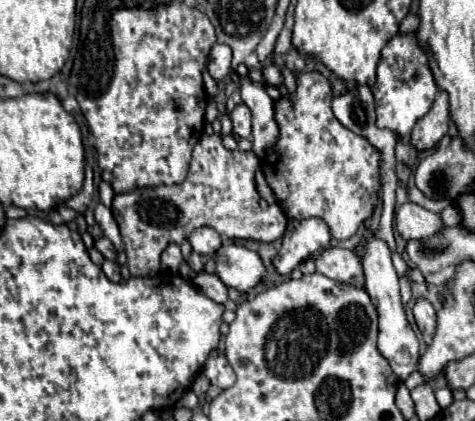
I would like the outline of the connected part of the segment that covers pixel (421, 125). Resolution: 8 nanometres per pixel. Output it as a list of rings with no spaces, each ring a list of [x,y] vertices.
[[[439,89],[429,113],[425,113],[415,123],[411,133],[411,145],[417,147],[419,151],[431,149],[447,133],[447,125],[449,125],[449,95],[447,91]]]

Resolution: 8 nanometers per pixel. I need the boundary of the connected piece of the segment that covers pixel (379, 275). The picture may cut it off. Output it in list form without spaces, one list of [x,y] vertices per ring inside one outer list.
[[[371,239],[365,245],[363,269],[365,269],[365,289],[367,289],[375,309],[379,313],[379,343],[377,343],[377,349],[389,361],[397,379],[405,381],[415,371],[415,363],[419,361],[419,341],[417,341],[417,335],[415,335],[413,327],[407,321],[407,313],[405,313],[405,307],[401,303],[399,277],[395,273],[393,263],[391,263],[391,251],[389,251],[387,243],[383,243],[381,239]]]

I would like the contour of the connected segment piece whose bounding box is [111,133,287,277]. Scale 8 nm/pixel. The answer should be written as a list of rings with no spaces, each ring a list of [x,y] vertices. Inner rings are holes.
[[[205,135],[193,149],[193,161],[189,165],[187,179],[179,185],[159,185],[159,187],[147,187],[137,189],[131,193],[115,195],[113,199],[113,217],[119,223],[121,237],[125,243],[127,253],[127,267],[133,277],[155,277],[159,273],[159,255],[169,243],[181,243],[189,237],[189,233],[195,227],[207,225],[213,227],[223,241],[229,239],[253,239],[261,243],[273,243],[283,237],[287,227],[287,217],[281,211],[279,205],[269,205],[267,209],[259,207],[259,193],[255,189],[255,171],[259,167],[259,159],[253,151],[229,151],[221,143],[219,135]]]

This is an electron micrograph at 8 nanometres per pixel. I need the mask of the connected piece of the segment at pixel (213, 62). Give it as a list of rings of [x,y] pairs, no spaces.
[[[215,43],[209,57],[209,75],[219,83],[223,81],[231,71],[231,49],[227,45]]]

